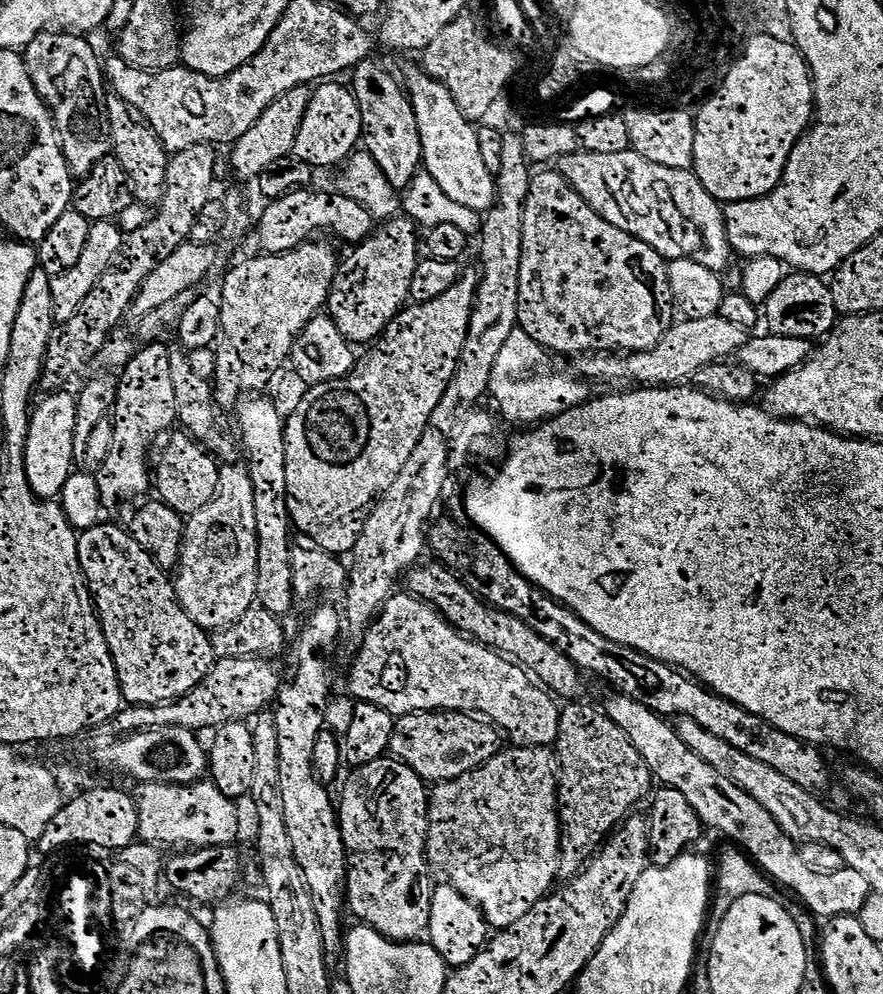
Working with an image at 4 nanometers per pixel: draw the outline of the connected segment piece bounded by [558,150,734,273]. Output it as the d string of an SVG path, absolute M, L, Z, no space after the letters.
M577 150L574 154L563 156L558 161L558 171L564 177L564 181L579 194L579 196L588 203L596 213L602 218L606 218L606 222L610 222L614 226L618 226L618 230L622 230L626 234L630 234L634 238L638 238L642 242L649 244L665 261L669 260L690 260L697 259L700 263L705 264L710 270L718 273L725 271L731 260L734 260L732 247L728 244L728 235L724 226L724 214L721 205L710 195L702 186L702 182L697 178L695 171L692 170L670 170L670 166L658 166L654 162L646 162L646 158L642 158L634 151L623 152L622 154L594 154L593 152L585 152Z

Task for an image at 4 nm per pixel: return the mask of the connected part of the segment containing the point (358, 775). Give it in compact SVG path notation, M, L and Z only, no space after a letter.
M381 758L370 762L361 768L351 769L347 773L348 781L344 784L344 793L338 796L338 819L340 822L340 833L344 839L344 850L346 853L346 904L357 917L361 924L369 924L378 934L382 934L387 940L398 940L401 942L412 942L423 937L428 931L428 909L423 903L412 897L412 887L420 880L420 871L426 868L426 839L428 836L428 798L429 789L425 780L422 779L410 766L395 758Z

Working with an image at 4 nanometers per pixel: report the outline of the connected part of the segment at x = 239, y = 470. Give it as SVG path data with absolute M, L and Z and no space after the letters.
M228 462L221 467L216 496L202 510L187 517L180 563L176 565L174 587L176 600L184 613L199 628L225 628L257 603L256 599L256 523L254 522L254 486L250 482L247 463Z

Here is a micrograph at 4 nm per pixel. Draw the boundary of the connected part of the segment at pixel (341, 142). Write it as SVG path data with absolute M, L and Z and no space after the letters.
M324 82L313 91L306 118L298 130L294 155L312 169L335 169L351 156L362 140L362 114L351 87L344 88L340 82Z

